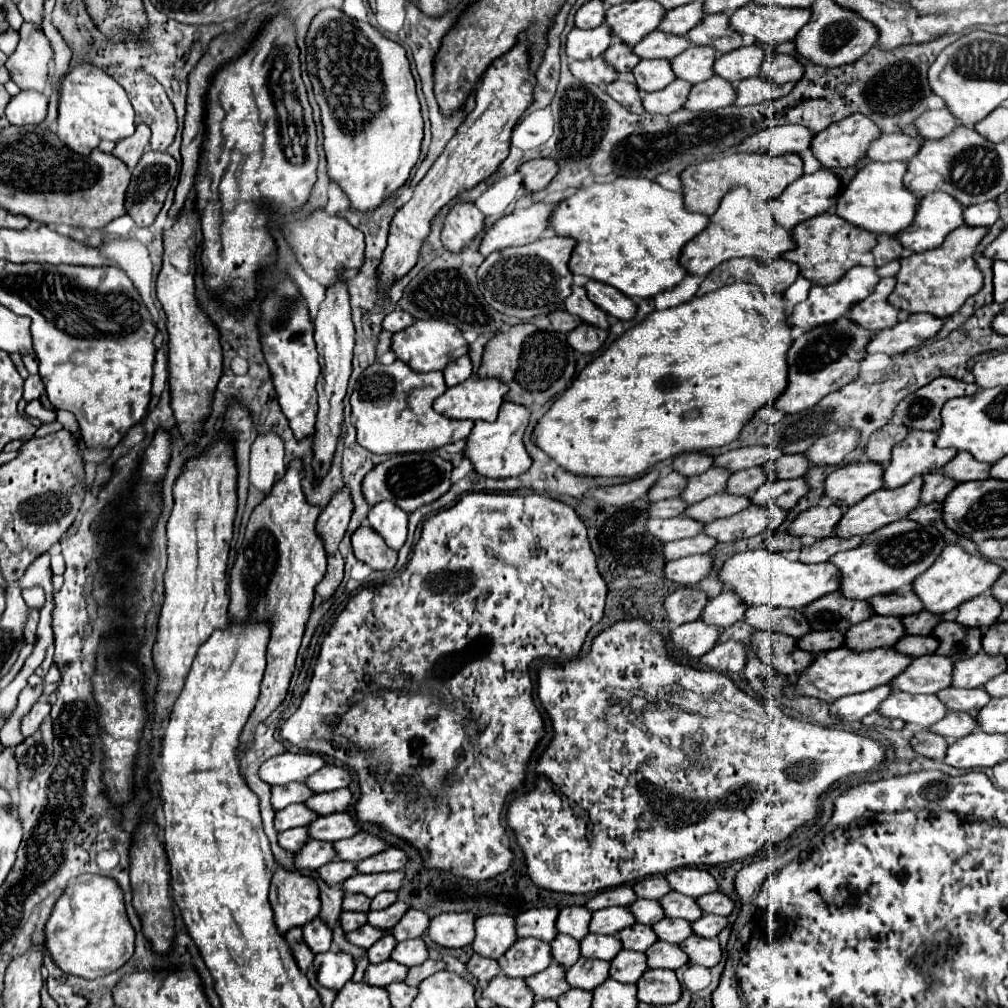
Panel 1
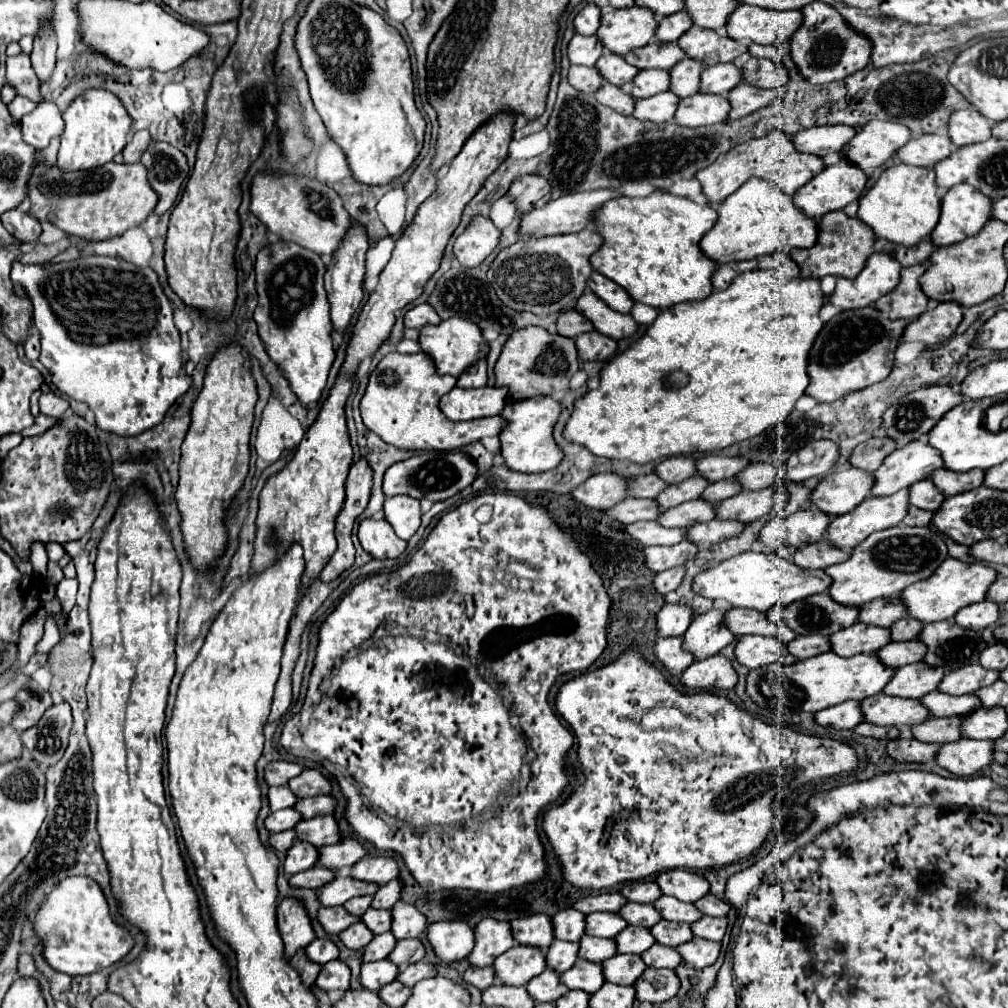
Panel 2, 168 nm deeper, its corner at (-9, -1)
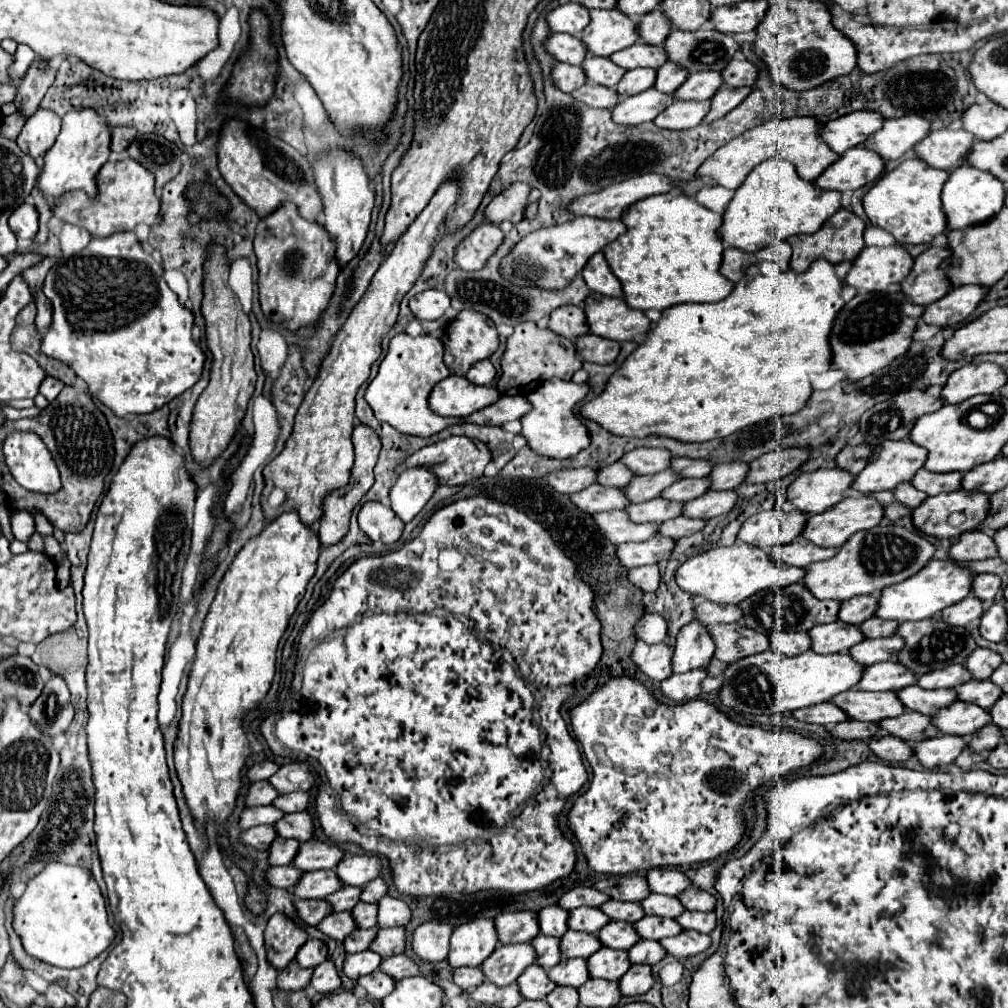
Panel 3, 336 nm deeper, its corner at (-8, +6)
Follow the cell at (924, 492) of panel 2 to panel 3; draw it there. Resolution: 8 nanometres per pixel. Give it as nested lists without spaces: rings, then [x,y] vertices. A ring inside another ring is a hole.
[[[901,483],[897,485],[897,489],[893,491],[895,495],[895,501],[899,501],[901,505],[909,507],[909,509],[915,509],[927,495],[921,495],[921,491],[917,491],[911,483]]]

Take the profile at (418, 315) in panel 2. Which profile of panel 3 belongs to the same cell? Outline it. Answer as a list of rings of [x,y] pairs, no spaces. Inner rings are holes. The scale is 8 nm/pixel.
[[[439,289],[421,291],[409,301],[409,307],[415,313],[415,317],[425,319],[425,321],[435,321],[435,319],[443,317],[443,313],[449,309],[449,305],[451,305],[449,295]]]

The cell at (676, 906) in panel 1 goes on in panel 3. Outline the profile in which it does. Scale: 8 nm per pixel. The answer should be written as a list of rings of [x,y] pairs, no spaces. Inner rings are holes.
[[[657,893],[647,895],[641,901],[641,907],[643,907],[645,915],[657,915],[657,917],[669,917],[669,919],[675,919],[677,915],[681,915],[685,911],[685,907],[679,903],[677,897],[657,895]]]

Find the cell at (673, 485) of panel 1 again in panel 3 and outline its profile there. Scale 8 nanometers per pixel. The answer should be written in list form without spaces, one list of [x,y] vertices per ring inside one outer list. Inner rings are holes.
[[[619,461],[605,465],[601,469],[597,469],[597,483],[599,485],[609,485],[609,487],[625,487],[625,483],[629,483],[629,479],[633,477],[633,473],[623,467]]]

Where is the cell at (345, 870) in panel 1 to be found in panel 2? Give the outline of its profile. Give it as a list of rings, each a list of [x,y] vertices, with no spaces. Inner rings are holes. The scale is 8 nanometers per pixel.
[[[314,866],[310,870],[304,870],[300,874],[294,874],[290,878],[290,884],[292,886],[298,886],[298,888],[322,888],[324,884],[332,882],[334,876],[336,876],[334,870],[324,868],[324,866]]]

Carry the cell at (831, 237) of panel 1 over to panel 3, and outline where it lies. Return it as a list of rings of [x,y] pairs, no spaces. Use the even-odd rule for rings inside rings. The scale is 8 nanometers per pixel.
[[[839,209],[829,221],[823,223],[823,227],[817,233],[813,233],[813,235],[793,235],[793,237],[787,239],[791,249],[793,249],[789,265],[795,273],[803,273],[803,271],[807,271],[807,267],[815,259],[827,259],[831,263],[841,263],[841,261],[855,259],[861,253],[861,249],[865,247],[863,231],[865,231],[865,223],[853,211]]]

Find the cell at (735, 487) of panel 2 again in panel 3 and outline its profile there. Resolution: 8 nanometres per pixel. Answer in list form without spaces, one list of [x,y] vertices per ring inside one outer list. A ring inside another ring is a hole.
[[[679,479],[673,485],[669,485],[661,497],[669,499],[669,501],[681,501],[687,503],[691,499],[697,499],[699,495],[703,495],[709,489],[709,479]]]

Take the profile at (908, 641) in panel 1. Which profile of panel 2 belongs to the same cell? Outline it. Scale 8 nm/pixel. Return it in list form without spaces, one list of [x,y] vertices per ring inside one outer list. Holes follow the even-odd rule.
[[[908,640],[908,642],[890,642],[890,646],[884,646],[882,650],[878,650],[878,658],[882,658],[882,662],[886,662],[886,666],[906,666],[906,664],[914,664],[914,662],[922,662],[926,656],[926,644],[916,640]]]

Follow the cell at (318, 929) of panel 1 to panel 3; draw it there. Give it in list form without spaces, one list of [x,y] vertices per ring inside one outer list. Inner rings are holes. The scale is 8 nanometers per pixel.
[[[309,939],[297,953],[297,963],[305,969],[317,967],[325,959],[327,959],[327,945],[323,945],[323,941],[319,939]]]

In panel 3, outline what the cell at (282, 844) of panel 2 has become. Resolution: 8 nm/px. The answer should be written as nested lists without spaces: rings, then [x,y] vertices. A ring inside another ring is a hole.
[[[273,825],[251,827],[251,829],[247,829],[239,835],[243,845],[249,845],[249,847],[255,847],[255,849],[261,849],[261,851],[265,851],[269,847],[269,843],[273,843],[275,837],[277,837],[277,833],[273,831]]]

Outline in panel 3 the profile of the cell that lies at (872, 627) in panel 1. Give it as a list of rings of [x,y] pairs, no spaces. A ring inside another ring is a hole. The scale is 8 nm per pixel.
[[[837,621],[809,629],[809,637],[811,637],[811,649],[815,653],[841,653],[865,639],[855,625]]]

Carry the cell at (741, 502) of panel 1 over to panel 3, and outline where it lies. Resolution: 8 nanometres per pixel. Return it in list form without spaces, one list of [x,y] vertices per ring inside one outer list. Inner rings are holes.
[[[657,497],[645,503],[631,503],[629,507],[625,507],[625,511],[633,523],[663,523],[667,519],[679,517],[681,507],[683,503],[673,503]]]

